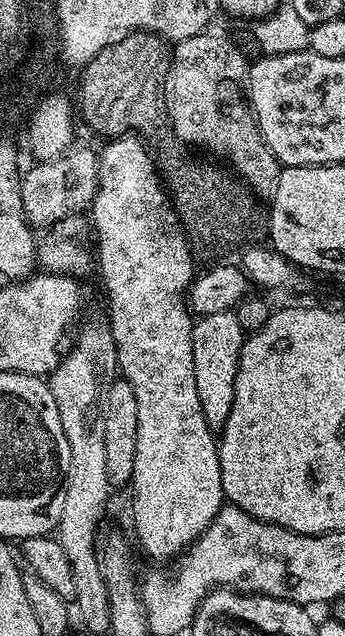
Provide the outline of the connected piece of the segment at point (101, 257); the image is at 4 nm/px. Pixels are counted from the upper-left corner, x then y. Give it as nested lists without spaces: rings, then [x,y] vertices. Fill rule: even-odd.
[[[134,135],[118,136],[105,142],[106,146],[100,149],[100,156],[98,159],[98,193],[95,195],[92,202],[92,214],[94,213],[94,229],[98,232],[98,253],[96,249],[96,269],[102,272],[102,281],[106,284],[106,293],[110,296],[110,318],[108,318],[108,324],[112,331],[112,339],[116,343],[116,351],[118,352],[118,368],[121,376],[128,383],[132,383],[132,391],[136,394],[136,463],[132,467],[132,475],[130,476],[130,484],[128,486],[128,492],[130,492],[130,509],[134,512],[134,533],[138,536],[138,541],[142,544],[142,549],[148,556],[154,560],[154,563],[170,563],[177,558],[178,554],[183,549],[187,549],[188,546],[193,543],[197,537],[209,527],[212,519],[222,510],[224,504],[224,494],[222,492],[222,480],[220,479],[220,459],[218,458],[218,442],[219,438],[216,436],[215,430],[210,428],[210,424],[206,422],[206,416],[204,411],[200,407],[200,395],[196,395],[196,375],[194,374],[194,364],[192,363],[192,331],[194,330],[195,318],[192,316],[188,308],[188,290],[191,281],[196,276],[196,268],[194,269],[195,254],[192,252],[190,238],[187,237],[187,233],[182,228],[181,222],[178,221],[178,216],[174,211],[174,206],[171,204],[171,198],[168,196],[167,190],[164,188],[163,178],[160,176],[159,168],[156,164],[155,158],[150,155],[149,151],[141,145],[139,138]]]

